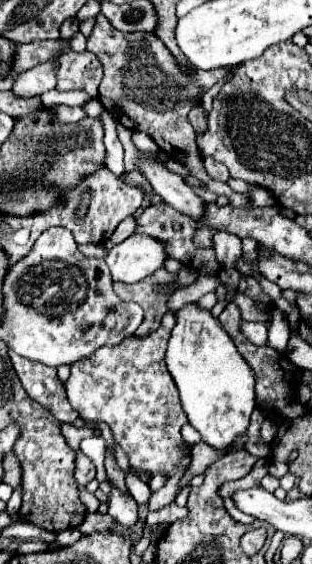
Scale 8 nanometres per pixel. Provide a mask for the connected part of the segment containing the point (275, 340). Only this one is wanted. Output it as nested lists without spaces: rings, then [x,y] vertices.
[[[273,310],[273,324],[269,328],[269,340],[267,340],[267,346],[277,350],[277,352],[287,352],[287,342],[289,342],[289,322],[287,322],[287,316],[285,312],[281,310]]]

